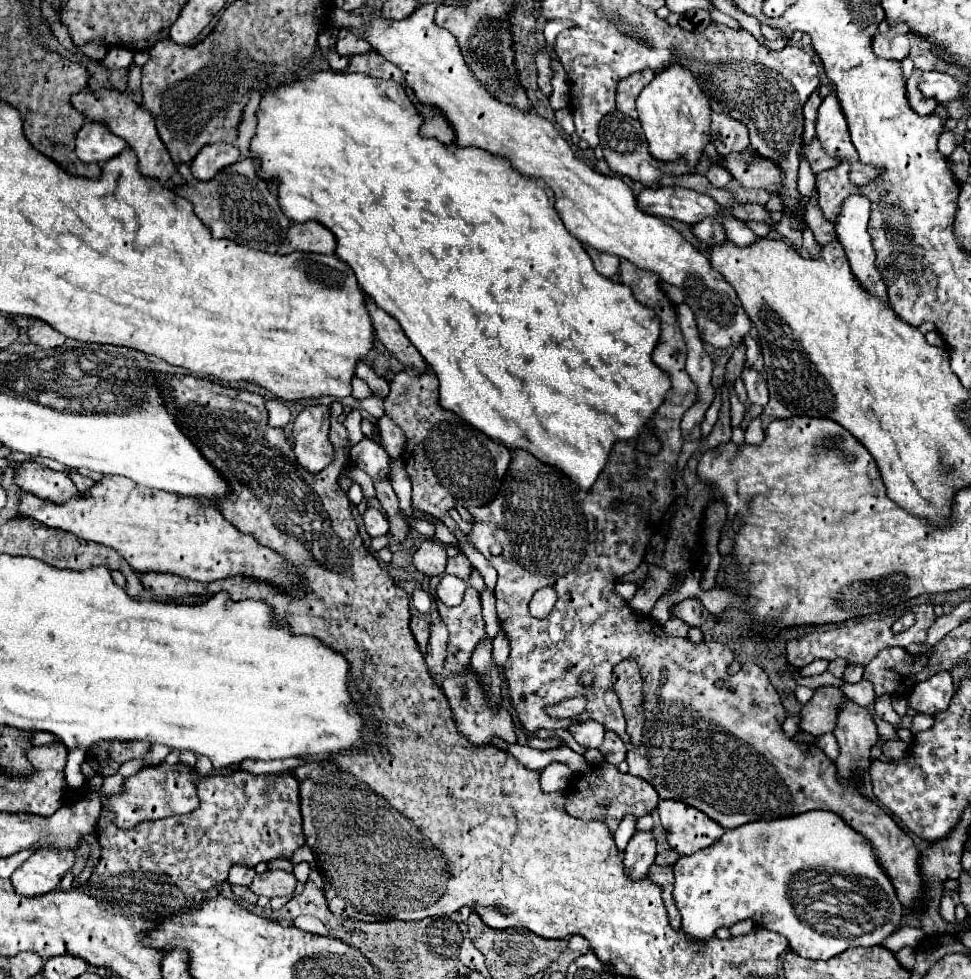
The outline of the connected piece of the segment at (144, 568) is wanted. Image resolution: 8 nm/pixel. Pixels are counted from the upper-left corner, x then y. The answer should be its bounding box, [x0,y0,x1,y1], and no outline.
[19,476,301,592]

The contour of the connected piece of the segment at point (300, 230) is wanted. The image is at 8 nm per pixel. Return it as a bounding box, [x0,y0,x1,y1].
[277,222,335,254]

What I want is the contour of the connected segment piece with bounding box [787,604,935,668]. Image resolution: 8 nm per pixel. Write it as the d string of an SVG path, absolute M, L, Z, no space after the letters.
M921 604L909 609L915 614L915 624L901 634L893 634L891 626L895 622L895 617L868 620L866 622L851 624L851 626L837 626L829 630L827 634L807 634L801 640L791 640L787 644L787 660L795 668L803 668L811 664L813 660L835 660L835 658L845 658L849 664L861 664L867 666L881 650L891 648L891 646L903 646L907 648L909 644L923 644L927 628L933 624L935 614L931 604Z

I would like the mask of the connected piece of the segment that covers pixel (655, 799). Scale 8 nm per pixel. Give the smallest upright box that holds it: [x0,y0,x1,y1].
[565,762,659,832]

